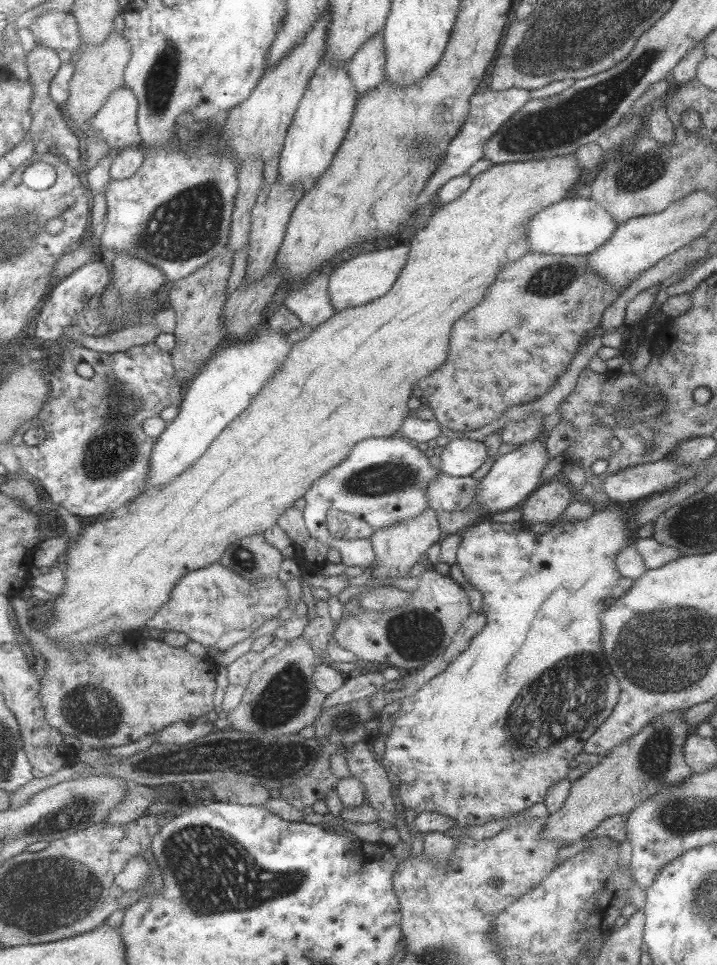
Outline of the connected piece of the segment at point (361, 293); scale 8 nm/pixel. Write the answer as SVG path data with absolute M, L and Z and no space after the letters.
M395 245L369 251L336 266L331 275L329 294L337 311L369 304L385 296L397 282L411 252L410 246Z

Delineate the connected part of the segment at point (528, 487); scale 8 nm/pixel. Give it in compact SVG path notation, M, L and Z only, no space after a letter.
M541 438L526 442L515 451L500 456L480 484L478 502L481 508L486 511L487 515L501 512L501 510L519 508L519 504L527 500L540 485L537 482L539 482L539 476L545 464L547 464L547 450Z

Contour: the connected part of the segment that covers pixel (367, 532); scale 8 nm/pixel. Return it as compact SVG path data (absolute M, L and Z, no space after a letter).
M331 509L326 513L327 519L325 525L328 534L334 538L351 541L353 539L372 538L375 529L354 514Z

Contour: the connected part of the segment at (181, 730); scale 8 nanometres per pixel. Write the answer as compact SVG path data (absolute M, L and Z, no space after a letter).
M196 716L189 720L178 720L164 728L158 734L158 743L161 744L189 744L199 740L217 730L216 721L207 716Z

